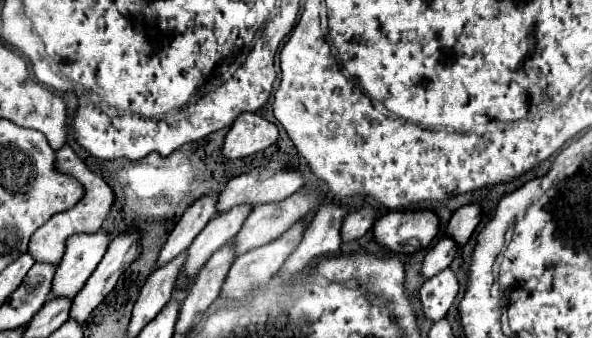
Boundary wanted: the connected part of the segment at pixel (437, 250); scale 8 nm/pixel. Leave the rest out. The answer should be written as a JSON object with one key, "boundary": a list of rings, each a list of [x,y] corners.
{"boundary":[[[443,237],[437,241],[437,245],[425,255],[423,259],[423,267],[421,267],[421,275],[425,279],[437,275],[441,269],[447,269],[453,261],[453,255],[457,251],[457,245],[449,241],[449,237]]]}

